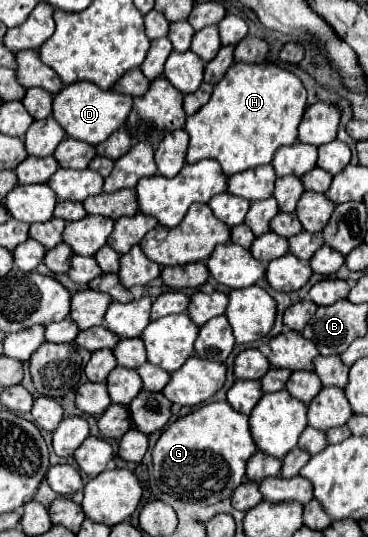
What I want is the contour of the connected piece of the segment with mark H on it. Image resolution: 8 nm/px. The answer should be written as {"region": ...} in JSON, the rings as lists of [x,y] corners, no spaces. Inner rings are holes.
{"region":[[[271,62],[265,64],[233,64],[223,80],[213,88],[213,94],[205,106],[199,108],[193,116],[187,116],[185,132],[189,134],[189,150],[187,162],[199,162],[205,158],[213,158],[221,164],[225,176],[233,176],[237,172],[269,164],[277,148],[297,142],[297,126],[301,122],[303,110],[307,104],[307,92],[301,80],[279,68]]]}

